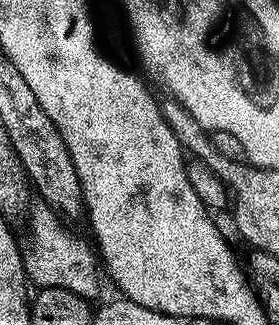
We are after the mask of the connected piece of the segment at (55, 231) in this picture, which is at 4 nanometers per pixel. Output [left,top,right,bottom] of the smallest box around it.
[24,205,102,301]

